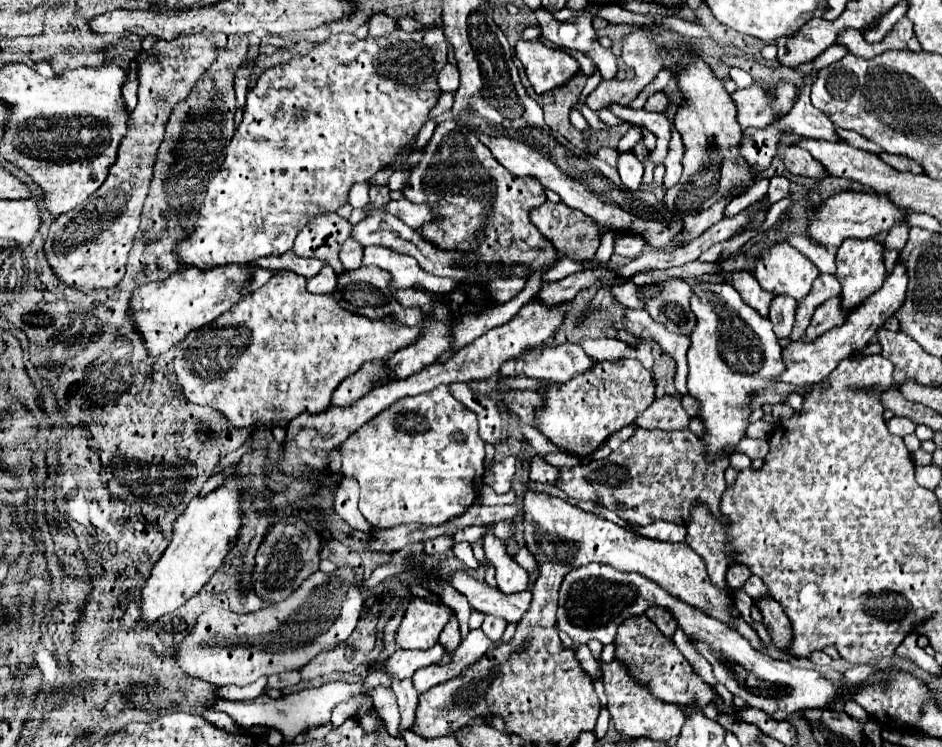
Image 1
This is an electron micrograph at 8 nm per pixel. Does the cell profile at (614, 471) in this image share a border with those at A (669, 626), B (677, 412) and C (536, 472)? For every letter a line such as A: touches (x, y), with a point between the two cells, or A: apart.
A: apart
B: touches (660, 429)
C: touches (557, 478)

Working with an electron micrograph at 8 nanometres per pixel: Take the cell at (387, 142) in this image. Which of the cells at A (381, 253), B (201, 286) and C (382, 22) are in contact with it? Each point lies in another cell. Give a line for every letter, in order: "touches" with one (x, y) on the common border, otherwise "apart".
A: apart
B: touches (217, 264)
C: touches (383, 34)

